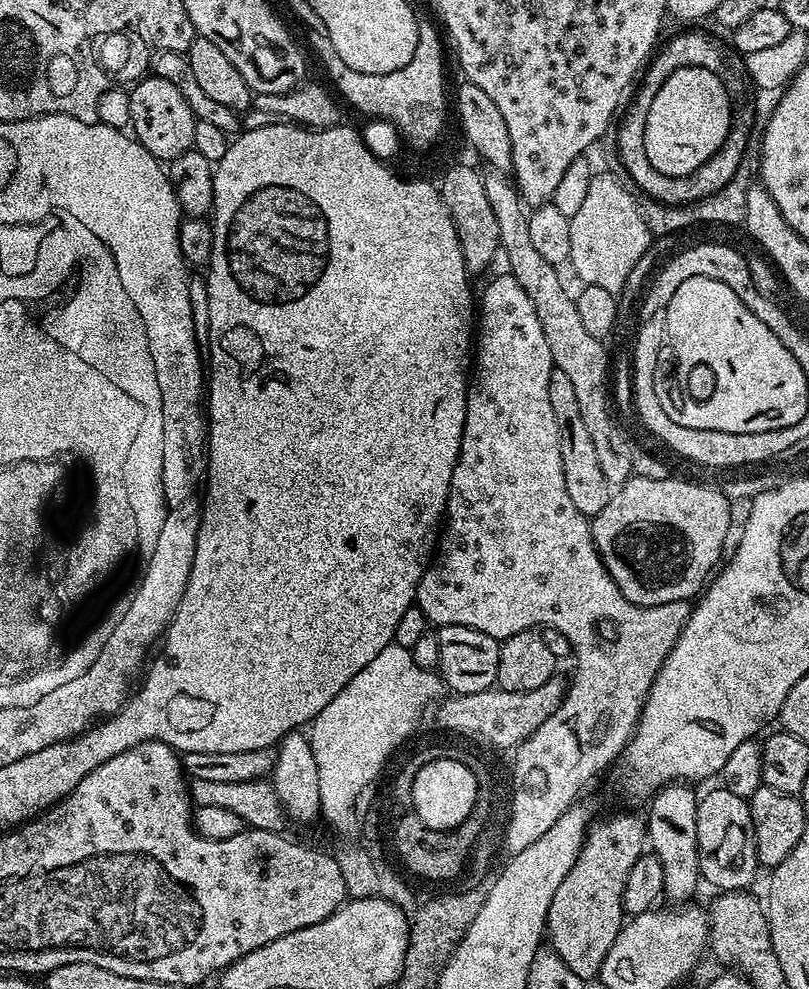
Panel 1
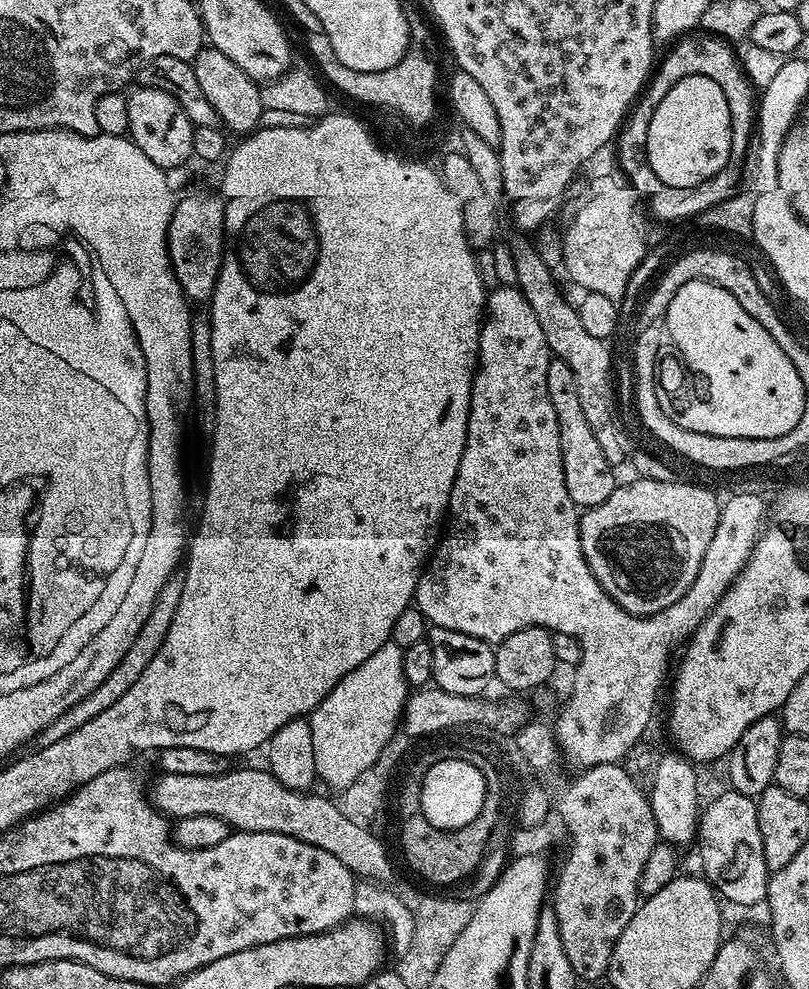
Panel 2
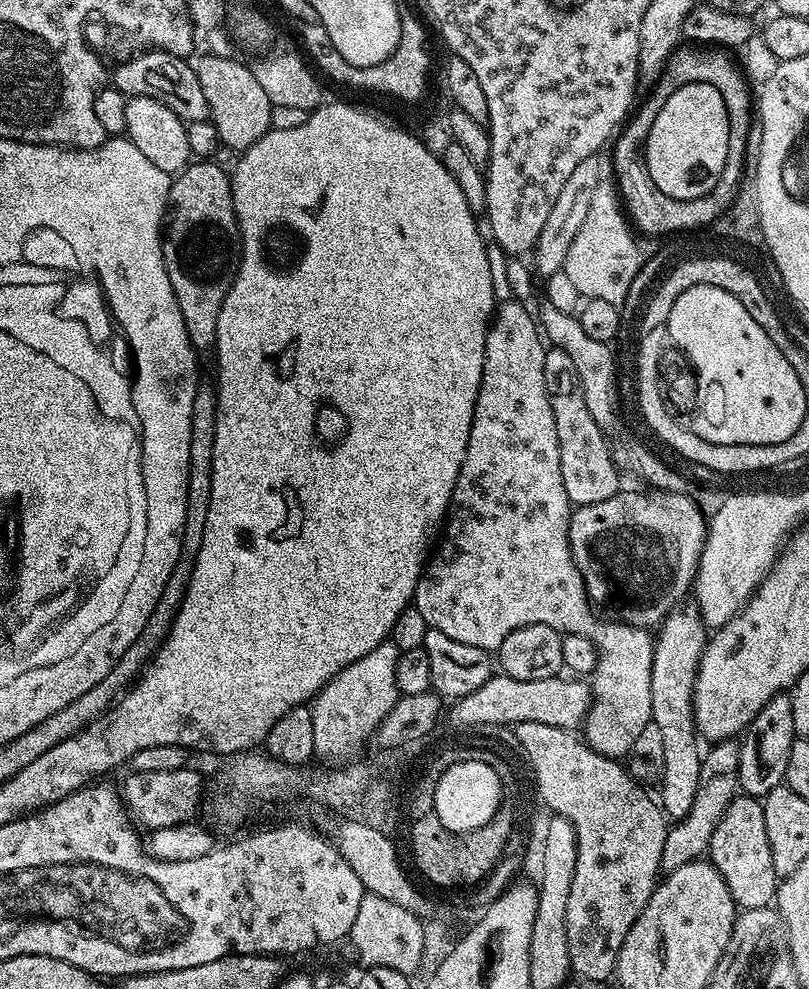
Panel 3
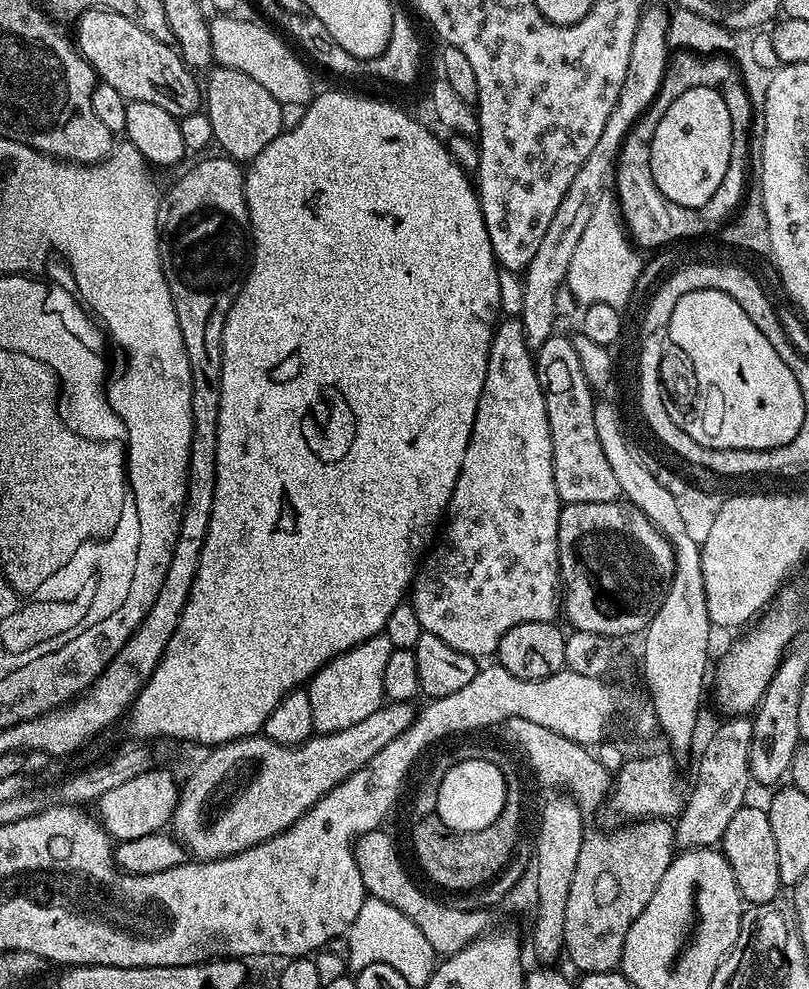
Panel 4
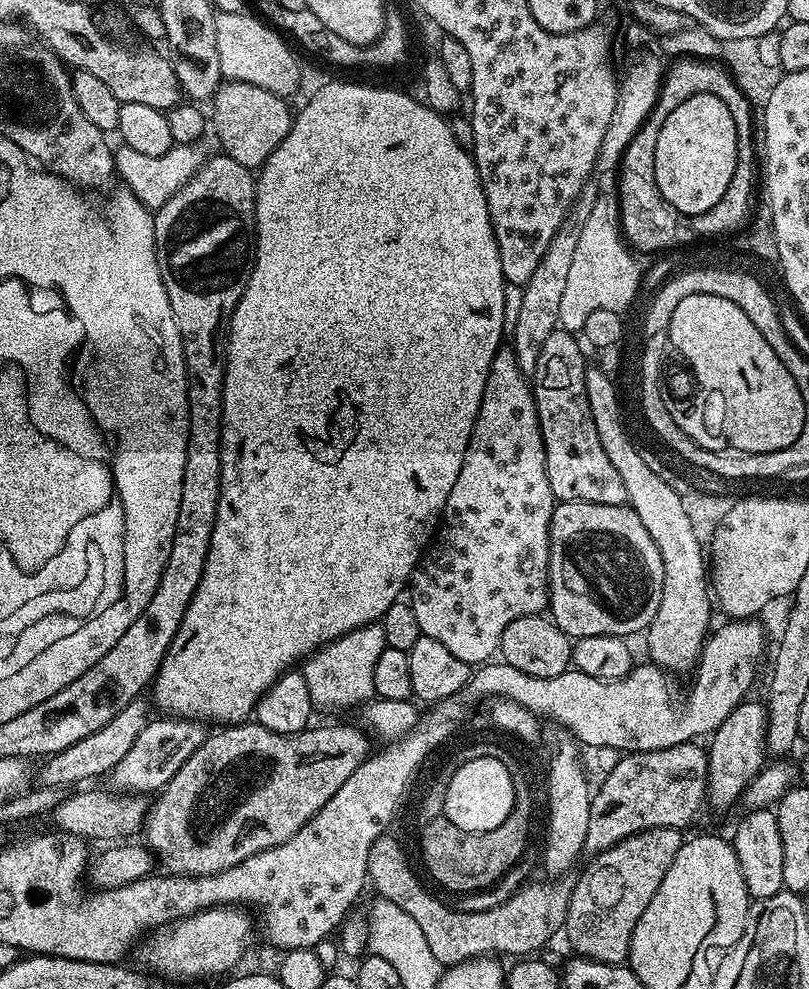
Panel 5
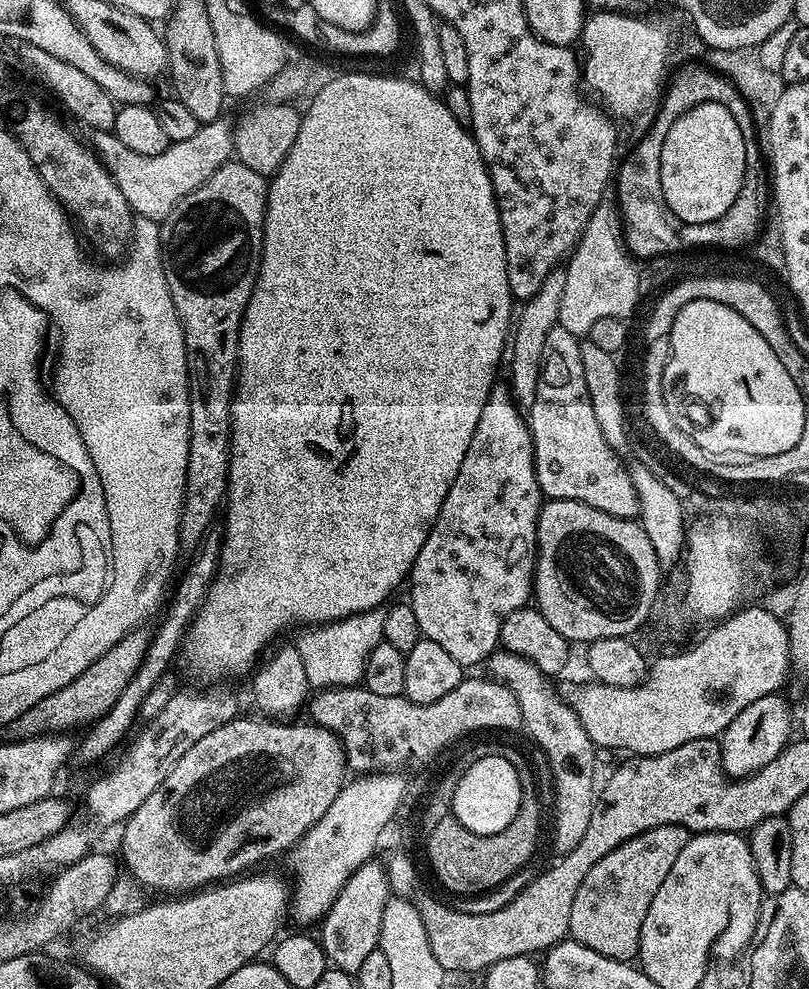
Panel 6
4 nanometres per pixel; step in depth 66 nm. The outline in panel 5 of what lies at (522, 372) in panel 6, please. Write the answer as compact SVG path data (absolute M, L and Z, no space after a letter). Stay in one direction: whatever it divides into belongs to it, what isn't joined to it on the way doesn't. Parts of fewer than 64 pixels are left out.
M589 182L580 191L579 198L572 203L572 209L562 222L558 234L546 246L546 254L542 254L542 262L534 269L534 274L522 286L524 292L520 296L520 305L516 308L516 325L510 328L510 347L518 358L518 366L525 374L536 371L538 366L538 354L542 354L542 345L546 338L555 330L560 322L560 307L562 306L562 294L566 294L566 281L570 274L570 265L574 258L574 249L578 247L578 234L582 234L582 226L586 226L586 218L590 218L590 210L594 210L597 185Z

